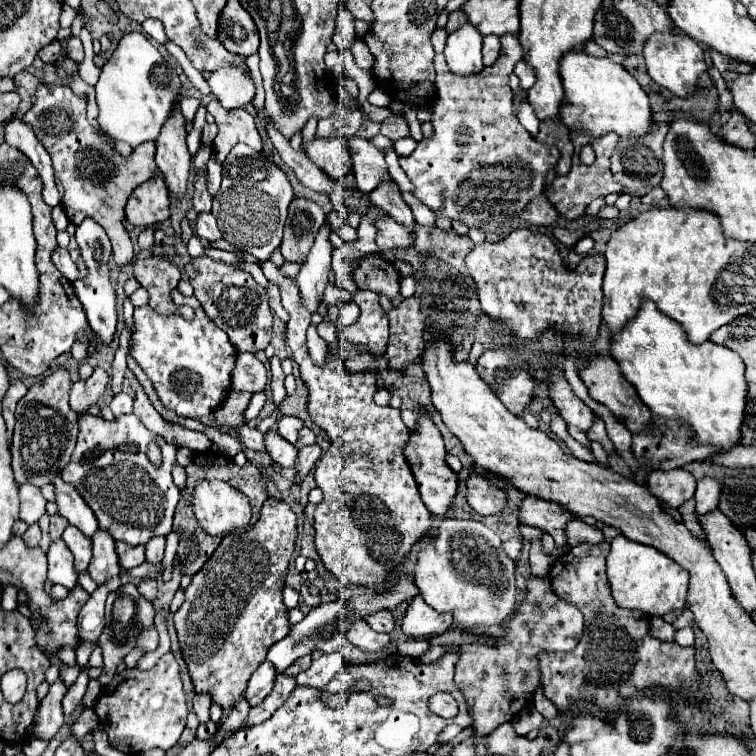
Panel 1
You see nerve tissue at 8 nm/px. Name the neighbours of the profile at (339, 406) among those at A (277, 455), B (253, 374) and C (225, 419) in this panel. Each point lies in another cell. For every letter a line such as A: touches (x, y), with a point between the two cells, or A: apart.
A: apart
B: apart
C: apart

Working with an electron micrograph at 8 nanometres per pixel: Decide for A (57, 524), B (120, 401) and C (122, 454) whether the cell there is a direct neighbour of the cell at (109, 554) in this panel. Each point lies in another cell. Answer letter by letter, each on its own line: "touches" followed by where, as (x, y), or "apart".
A: apart
B: apart
C: touches (107, 533)

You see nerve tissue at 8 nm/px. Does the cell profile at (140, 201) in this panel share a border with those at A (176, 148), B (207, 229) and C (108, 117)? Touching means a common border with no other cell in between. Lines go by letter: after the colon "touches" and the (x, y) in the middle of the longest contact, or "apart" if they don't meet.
A: touches (165, 183)
B: apart
C: apart

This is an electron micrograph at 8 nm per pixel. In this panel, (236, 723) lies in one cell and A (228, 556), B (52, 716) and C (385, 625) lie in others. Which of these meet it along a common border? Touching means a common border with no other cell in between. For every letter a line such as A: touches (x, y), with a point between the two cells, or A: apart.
A: touches (233, 704)
B: apart
C: apart

